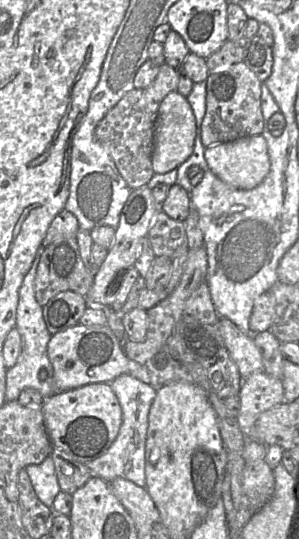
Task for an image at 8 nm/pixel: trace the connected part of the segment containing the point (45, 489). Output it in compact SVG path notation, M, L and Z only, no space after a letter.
M52 452L40 464L28 465L25 469L38 498L48 508L52 509L55 497L61 490L55 472Z

